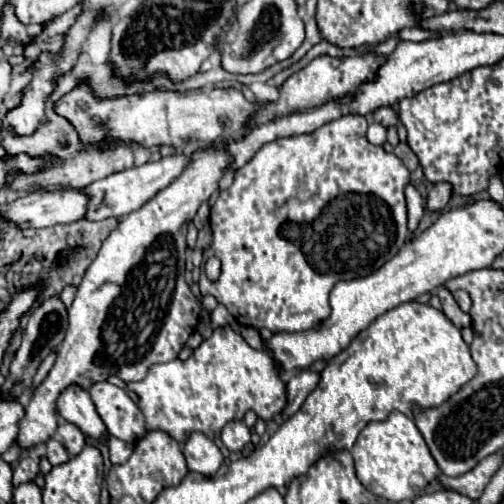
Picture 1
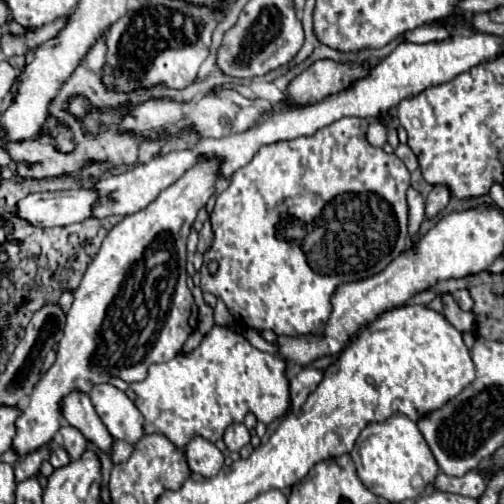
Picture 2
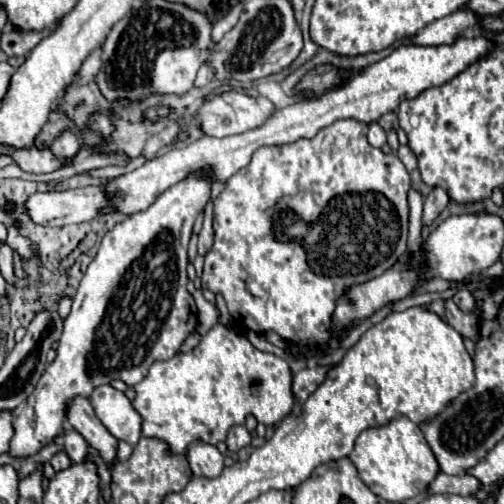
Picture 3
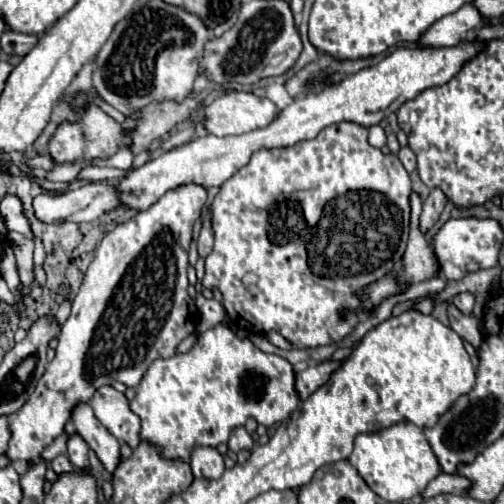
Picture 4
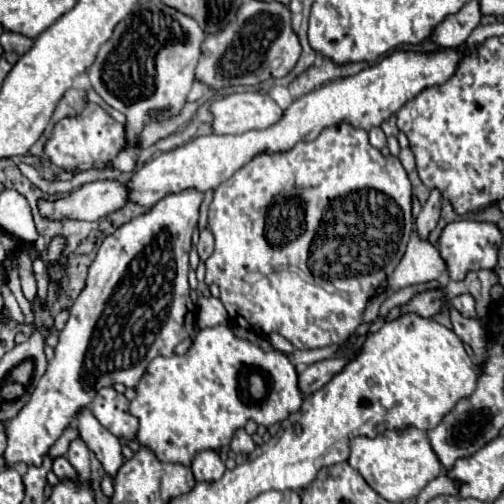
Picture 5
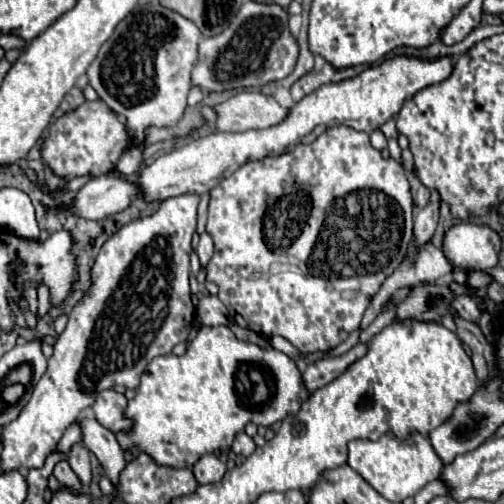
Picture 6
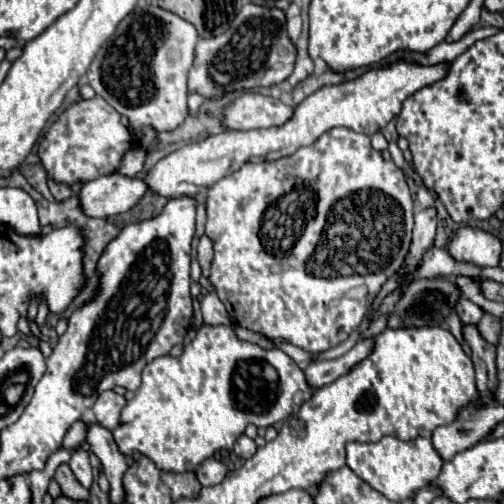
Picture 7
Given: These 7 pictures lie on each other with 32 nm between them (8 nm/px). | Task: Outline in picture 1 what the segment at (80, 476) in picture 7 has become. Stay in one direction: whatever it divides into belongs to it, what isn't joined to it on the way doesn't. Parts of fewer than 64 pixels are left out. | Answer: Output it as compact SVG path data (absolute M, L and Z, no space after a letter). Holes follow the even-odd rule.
M62 422L58 426L58 436L60 436L60 440L62 440L62 444L64 444L64 448L68 450L70 456L78 456L82 452L82 448L86 446L84 434L74 424Z

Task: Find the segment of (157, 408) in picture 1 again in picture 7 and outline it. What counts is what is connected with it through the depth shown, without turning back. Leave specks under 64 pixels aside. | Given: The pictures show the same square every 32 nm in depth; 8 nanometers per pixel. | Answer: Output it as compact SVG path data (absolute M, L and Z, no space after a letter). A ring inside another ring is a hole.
M204 324L194 340L190 344L184 346L184 352L178 356L178 358L170 358L170 356L160 356L156 360L152 360L146 368L144 368L144 374L142 374L144 382L140 386L140 390L136 392L136 396L124 406L122 410L122 418L120 418L120 426L114 430L114 442L118 444L118 450L124 454L124 456L132 456L136 454L136 450L142 454L142 456L148 456L158 468L164 468L166 472L196 472L196 468L206 460L210 458L210 454L218 452L218 450L232 450L234 448L234 442L244 434L244 428L248 424L254 424L254 426L272 426L292 414L296 414L302 406L304 400L308 400L312 394L314 394L314 388L308 384L304 372L298 368L298 364L286 356L282 350L264 350L252 342L244 342L236 336L236 332L230 328L230 326L210 326L210 324Z

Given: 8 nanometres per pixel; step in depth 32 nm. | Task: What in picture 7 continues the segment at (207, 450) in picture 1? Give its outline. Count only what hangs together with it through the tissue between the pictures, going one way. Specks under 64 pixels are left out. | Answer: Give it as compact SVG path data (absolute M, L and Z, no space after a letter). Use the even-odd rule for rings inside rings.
M208 458L202 462L202 466L196 470L196 476L200 480L202 486L214 486L214 484L220 484L224 480L224 476L228 474L228 466L214 460L214 458Z

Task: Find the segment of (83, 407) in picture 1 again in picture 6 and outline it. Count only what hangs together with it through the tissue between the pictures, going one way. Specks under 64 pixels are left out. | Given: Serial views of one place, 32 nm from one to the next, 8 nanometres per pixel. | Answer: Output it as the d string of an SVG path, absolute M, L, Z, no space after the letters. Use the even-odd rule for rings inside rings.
M80 420L80 426L82 426L82 434L84 434L84 446L88 446L96 458L100 460L102 468L104 468L104 474L110 478L112 486L114 486L114 492L112 492L112 498L116 498L116 492L118 492L118 480L120 480L120 472L124 470L124 452L122 448L118 446L116 442L116 436L114 432L110 432L108 428L104 428L102 424L98 424L96 420Z

